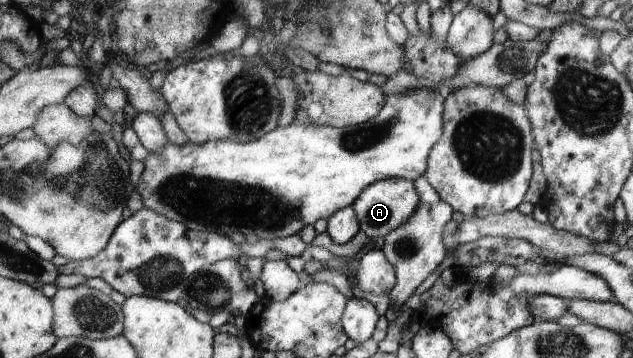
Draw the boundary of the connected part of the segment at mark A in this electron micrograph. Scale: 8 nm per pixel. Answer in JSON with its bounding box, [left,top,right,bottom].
[351,179,420,239]

